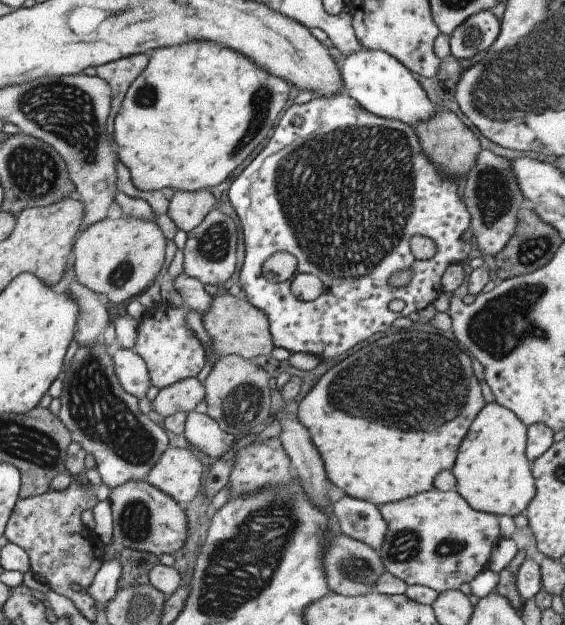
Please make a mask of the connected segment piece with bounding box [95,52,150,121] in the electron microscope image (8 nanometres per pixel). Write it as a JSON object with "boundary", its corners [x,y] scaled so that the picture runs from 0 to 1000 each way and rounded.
{"boundary":[[[264,83],[237,86],[168,107],[170,120],[182,131],[189,131],[196,146],[196,163],[193,163],[196,173],[193,186],[189,186],[193,194],[204,186],[205,179],[211,179],[225,139],[250,118],[250,112],[257,109],[264,96],[264,88]]]}

